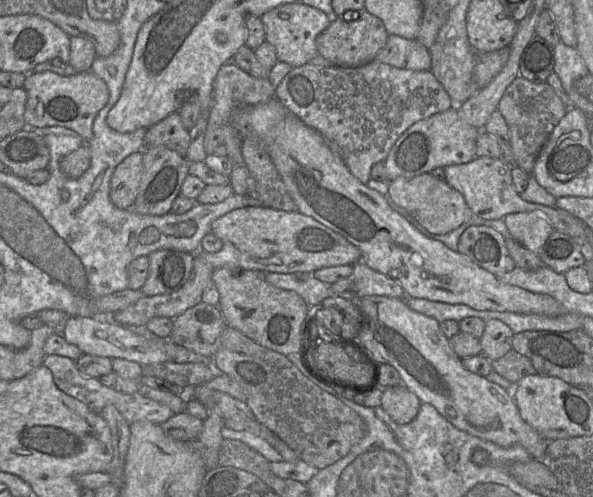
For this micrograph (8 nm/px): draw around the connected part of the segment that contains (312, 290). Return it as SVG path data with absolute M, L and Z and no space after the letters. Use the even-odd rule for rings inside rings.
M310 272L295 273L265 273L264 278L275 287L284 290L291 290L299 294L311 309L321 306L322 301L332 296L330 284L315 278Z

